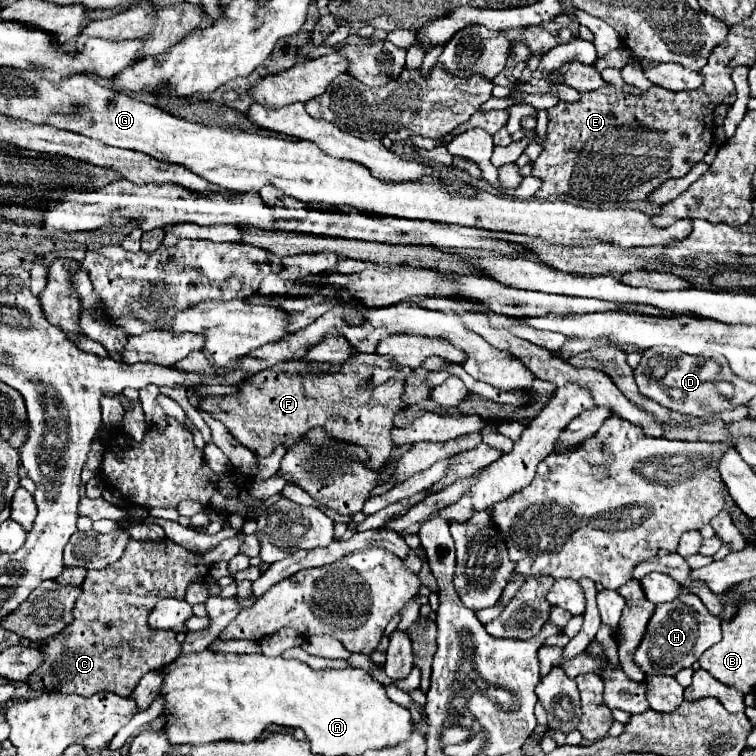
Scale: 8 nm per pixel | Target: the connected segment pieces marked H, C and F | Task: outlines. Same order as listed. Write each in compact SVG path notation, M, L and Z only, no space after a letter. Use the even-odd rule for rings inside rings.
M678 596L672 602L656 606L646 626L646 634L634 652L634 662L636 666L640 666L644 676L676 676L680 670L690 668L708 648L712 648L720 640L722 630L718 616L710 614L698 596Z
M242 534L220 542L216 548L194 554L172 540L128 540L124 554L118 562L110 564L101 570L89 570L82 582L82 594L74 604L74 620L60 632L58 638L48 638L42 644L42 664L28 676L26 684L32 690L46 690L46 692L60 692L60 694L80 694L92 696L96 692L116 692L118 696L130 696L140 678L146 672L158 670L180 656L180 644L176 640L176 632L166 630L152 630L148 626L148 614L162 598L176 598L184 600L186 588L190 582L202 582L208 576L208 570L216 562L230 562L244 542Z
M358 354L348 360L348 364L342 366L338 372L326 370L324 374L288 374L288 372L278 372L276 368L266 368L254 376L250 376L244 384L238 386L234 394L228 396L206 396L200 400L200 410L206 410L212 418L220 420L228 432L250 452L256 456L270 456L276 446L284 446L286 450L294 446L296 442L306 438L306 432L312 428L322 428L330 438L340 440L340 442L350 442L356 446L362 446L368 454L368 460L364 462L366 468L378 470L382 468L388 460L392 450L396 448L394 440L390 438L390 430L394 428L394 414L408 408L408 404L402 400L404 394L404 384L406 384L406 370L400 366L392 366L390 356L380 356L380 354ZM374 368L394 368L396 374L382 386L370 388L366 382L372 378Z

